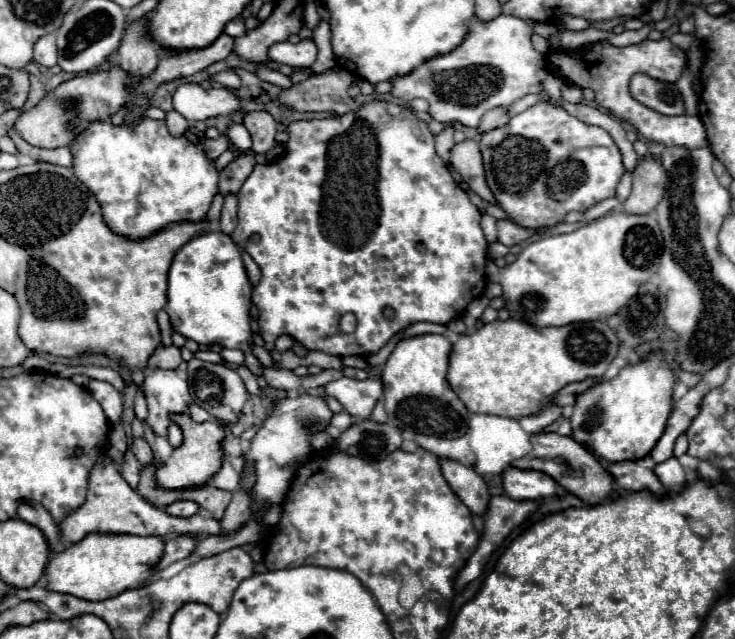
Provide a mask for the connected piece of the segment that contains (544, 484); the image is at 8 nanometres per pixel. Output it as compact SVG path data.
M508 467L504 471L502 483L506 495L516 501L554 497L558 487L552 477L544 477L540 471L520 471L516 467Z

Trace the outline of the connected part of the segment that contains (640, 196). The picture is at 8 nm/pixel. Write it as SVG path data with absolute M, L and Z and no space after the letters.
M642 157L632 173L632 193L624 201L624 211L630 215L646 215L664 197L668 175L660 161L652 157Z

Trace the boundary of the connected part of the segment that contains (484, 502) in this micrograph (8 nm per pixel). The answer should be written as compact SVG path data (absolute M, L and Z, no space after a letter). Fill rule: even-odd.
M448 459L440 461L442 475L446 477L448 485L462 503L476 515L484 515L490 503L490 493L484 479L470 467L460 467L460 463L448 463Z

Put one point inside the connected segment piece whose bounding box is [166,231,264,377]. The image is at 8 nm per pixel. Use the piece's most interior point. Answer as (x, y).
(208, 290)

